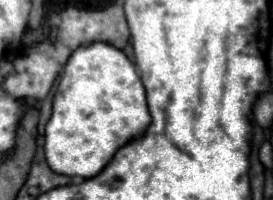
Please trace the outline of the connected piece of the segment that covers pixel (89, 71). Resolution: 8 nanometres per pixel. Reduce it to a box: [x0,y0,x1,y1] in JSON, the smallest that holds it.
[44,42,150,178]

